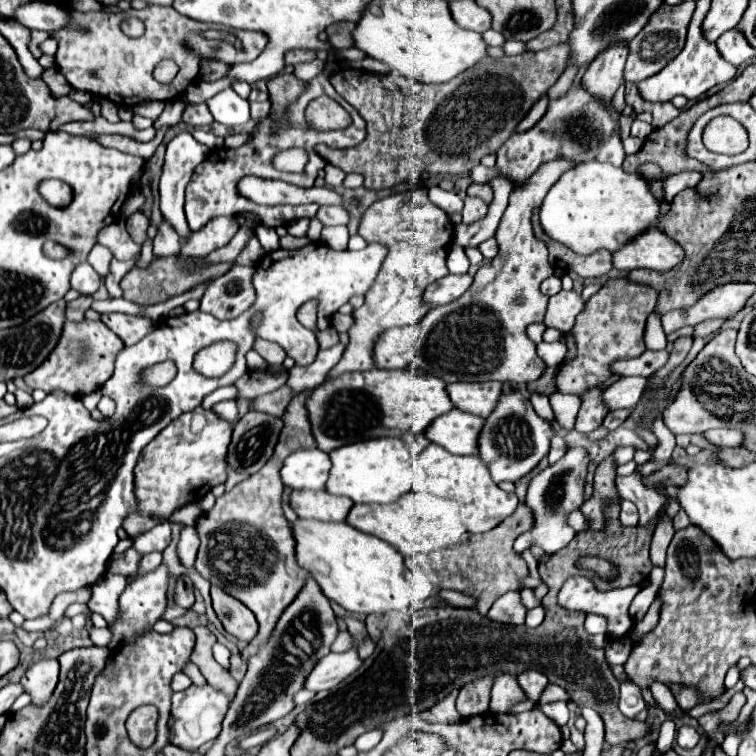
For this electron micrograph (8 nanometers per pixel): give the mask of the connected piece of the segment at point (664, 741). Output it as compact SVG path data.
M672 720L665 721L659 729L658 744L656 744L657 749L659 749L662 753L671 749L675 735L675 723Z

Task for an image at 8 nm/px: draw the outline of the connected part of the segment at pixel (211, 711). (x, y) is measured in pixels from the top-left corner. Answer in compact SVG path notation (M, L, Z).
M191 685L181 693L171 695L171 719L169 719L169 743L185 751L195 751L203 743L217 739L221 723L229 707L229 697L211 685Z

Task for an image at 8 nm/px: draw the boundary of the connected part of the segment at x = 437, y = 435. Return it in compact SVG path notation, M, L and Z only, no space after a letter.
M453 407L447 415L435 419L423 435L453 455L475 455L475 435L479 435L479 427L483 427L483 419Z

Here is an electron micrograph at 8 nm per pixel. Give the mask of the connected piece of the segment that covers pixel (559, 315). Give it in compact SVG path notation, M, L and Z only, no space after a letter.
M559 291L557 295L549 297L547 313L545 313L543 323L547 327L555 327L559 331L571 331L577 315L583 309L585 309L585 299L581 297L581 293Z

